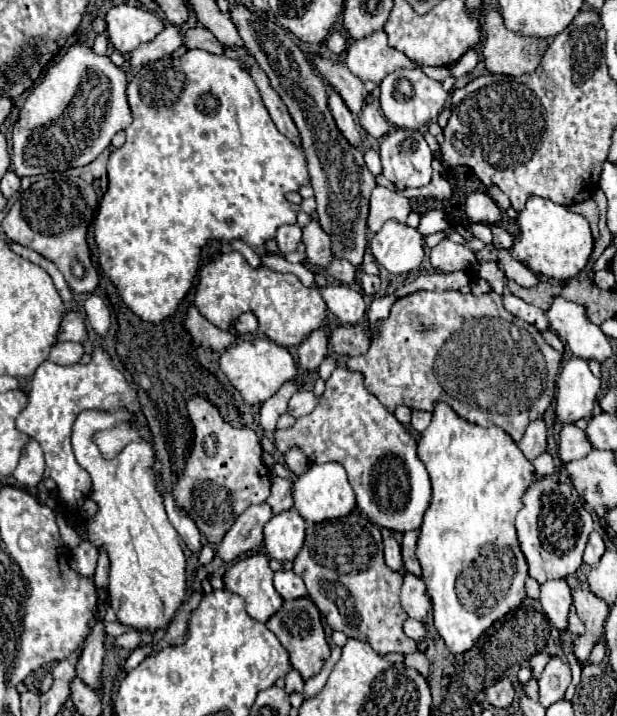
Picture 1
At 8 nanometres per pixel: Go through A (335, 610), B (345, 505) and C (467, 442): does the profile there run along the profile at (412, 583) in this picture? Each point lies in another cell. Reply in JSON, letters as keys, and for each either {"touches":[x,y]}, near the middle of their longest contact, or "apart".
{"A":{"touches":[399,597]},"B":"apart","C":{"touches":[427,595]}}

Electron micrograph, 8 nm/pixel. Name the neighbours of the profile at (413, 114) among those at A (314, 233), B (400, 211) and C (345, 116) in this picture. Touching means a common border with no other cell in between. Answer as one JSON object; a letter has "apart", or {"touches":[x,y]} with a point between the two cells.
{"A":"apart","B":"apart","C":"apart"}

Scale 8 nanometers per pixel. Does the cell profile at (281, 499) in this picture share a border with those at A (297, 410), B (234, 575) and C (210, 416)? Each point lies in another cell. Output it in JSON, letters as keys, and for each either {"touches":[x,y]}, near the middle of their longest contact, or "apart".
{"A":"apart","B":"apart","C":{"touches":[269,487]}}

